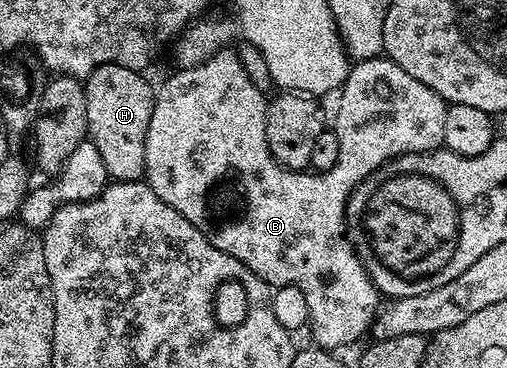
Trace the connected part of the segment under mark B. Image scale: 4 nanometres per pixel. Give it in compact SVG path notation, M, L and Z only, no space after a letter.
M230 47L222 49L213 57L209 57L202 65L193 65L187 69L179 68L178 73L172 74L162 86L160 84L157 86L152 107L152 119L148 123L148 135L144 143L144 163L146 164L144 180L147 185L152 187L152 191L156 191L156 195L160 199L164 199L164 203L168 203L168 207L180 211L180 215L184 215L184 219L188 219L188 223L195 225L216 248L240 259L240 263L244 263L244 267L251 269L260 280L266 282L267 286L291 285L293 289L297 289L298 295L304 299L306 304L308 330L310 329L311 335L314 336L313 344L319 349L342 351L345 345L350 345L353 341L360 340L365 333L371 332L376 321L376 314L379 312L378 301L380 302L378 288L370 281L366 269L362 266L362 260L358 258L354 246L350 244L350 239L346 235L346 200L350 198L350 192L357 187L358 182L364 180L370 173L376 173L381 165L385 165L392 158L405 153L433 153L434 150L443 148L444 115L448 108L448 102L440 95L436 95L436 91L432 91L432 87L424 87L424 83L420 83L420 79L412 79L412 75L408 75L408 71L404 71L404 67L400 67L385 55L369 57L367 61L351 64L350 73L340 90L342 98L338 101L338 114L335 115L334 122L332 122L334 134L340 139L340 159L336 159L336 167L332 167L327 173L280 171L278 161L272 155L266 138L268 97L265 97L254 86L254 81L250 78L245 63L232 50L233 48Z

